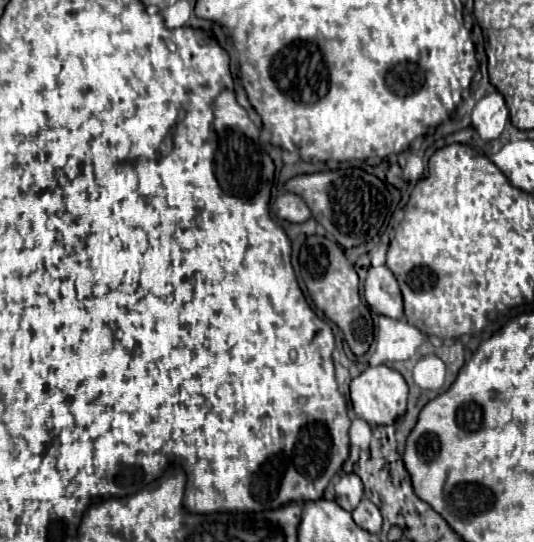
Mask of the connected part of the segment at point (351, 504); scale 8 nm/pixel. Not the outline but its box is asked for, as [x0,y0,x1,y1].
[334,474,364,512]

